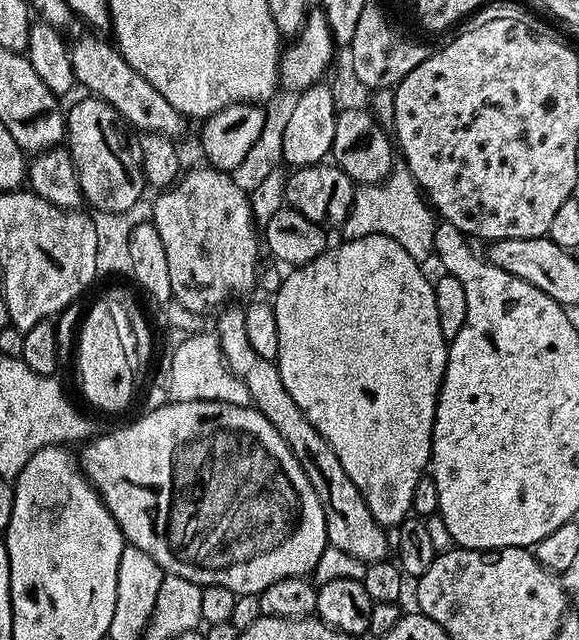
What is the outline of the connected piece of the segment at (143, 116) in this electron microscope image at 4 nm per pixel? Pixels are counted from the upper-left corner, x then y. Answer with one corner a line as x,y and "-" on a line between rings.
90,34
94,36
82,36
70,48
70,61
72,62
72,74
75,81
79,85
86,87
85,91
89,95
97,96
99,100
108,102
108,106
112,106
118,111
119,117
127,125
130,124
134,128
139,128
139,133
154,132
158,136
169,136
178,138
178,135
185,130
188,124
187,117
176,110
176,106
172,106
172,102
168,102
168,98
164,98
164,94
160,94
160,90
156,90
156,86
152,86
152,82
148,82
148,78
144,78
144,74
140,74
136,70
132,70
132,66
128,66
128,62
118,53
117,47
109,39
101,40
101,35

